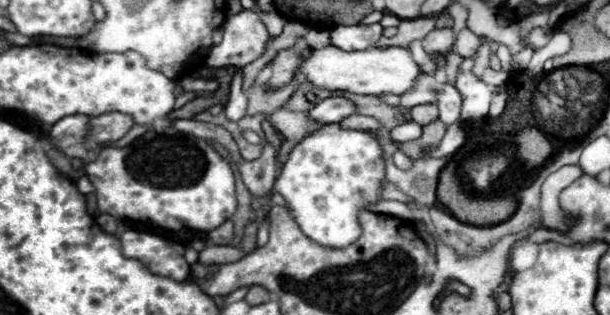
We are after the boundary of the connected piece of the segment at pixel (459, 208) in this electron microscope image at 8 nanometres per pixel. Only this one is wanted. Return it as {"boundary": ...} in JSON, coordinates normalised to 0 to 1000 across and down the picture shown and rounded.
{"boundary":[[[731,524],[718,568],[718,606],[715,625],[721,644],[728,644],[757,708],[770,714],[813,714],[826,695],[839,689],[846,670],[846,632],[830,625],[807,625],[807,632],[774,632],[764,606],[754,594],[744,594],[751,581],[748,530]]]}

